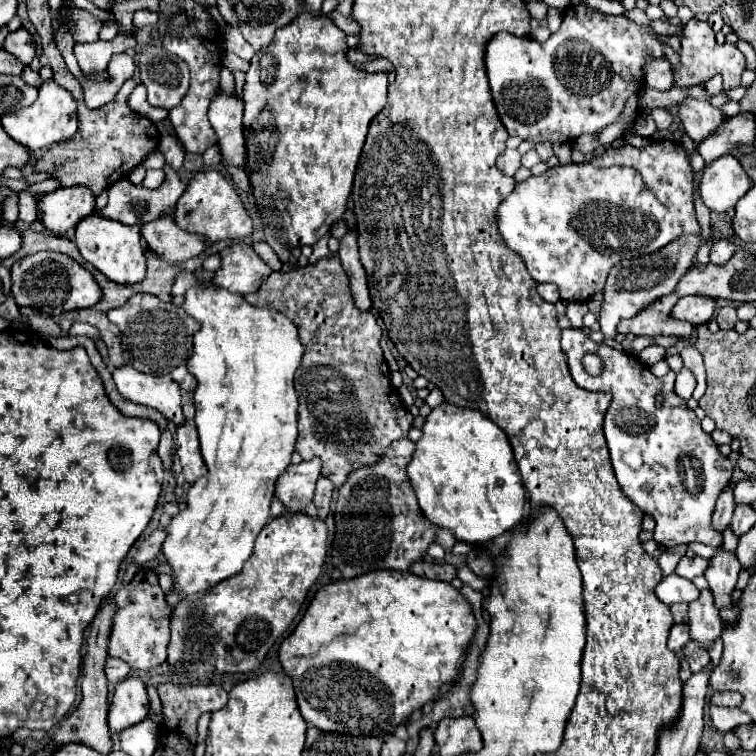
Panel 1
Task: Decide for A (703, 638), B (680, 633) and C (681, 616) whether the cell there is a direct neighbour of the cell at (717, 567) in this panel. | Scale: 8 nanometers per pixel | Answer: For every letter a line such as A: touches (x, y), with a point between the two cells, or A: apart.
A: touches (713, 598)
B: apart
C: apart

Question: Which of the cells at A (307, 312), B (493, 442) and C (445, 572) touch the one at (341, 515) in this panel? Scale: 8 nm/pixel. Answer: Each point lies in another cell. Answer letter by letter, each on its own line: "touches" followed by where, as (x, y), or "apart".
A: touches (372, 463)
B: touches (414, 491)
C: touches (414, 564)

